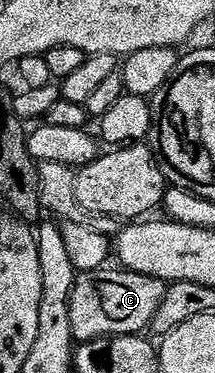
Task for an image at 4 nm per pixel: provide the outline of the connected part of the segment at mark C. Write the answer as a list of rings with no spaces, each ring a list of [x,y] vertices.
[[[125,269],[110,270],[75,274],[74,288],[70,294],[70,317],[72,333],[78,343],[145,332],[145,327],[147,330],[154,322],[156,309],[160,309],[160,301],[164,301],[167,284],[162,280]]]

